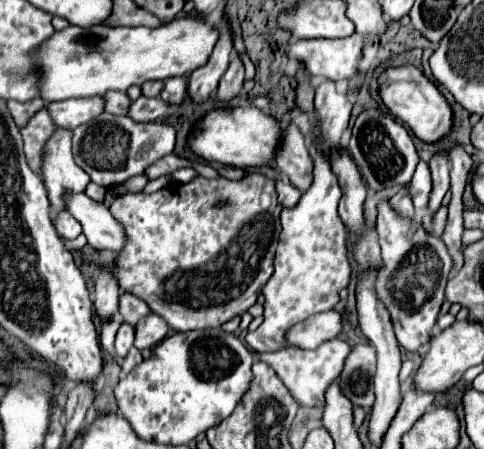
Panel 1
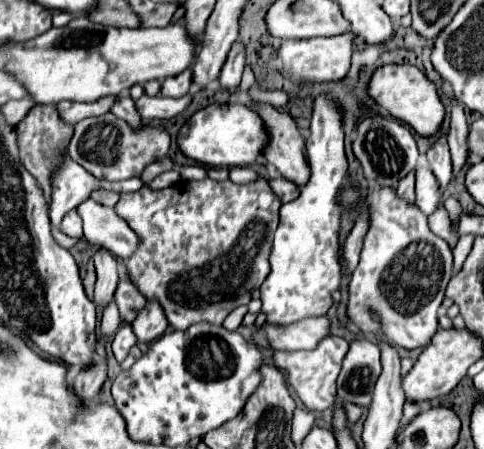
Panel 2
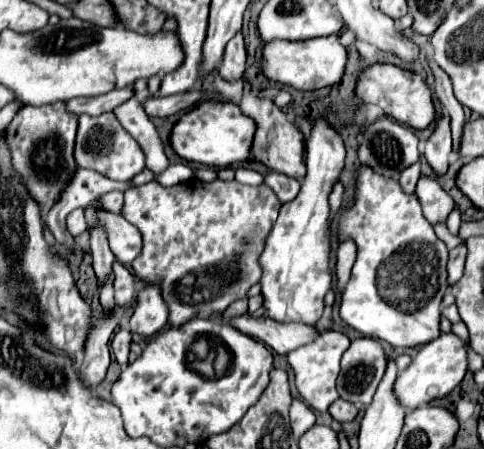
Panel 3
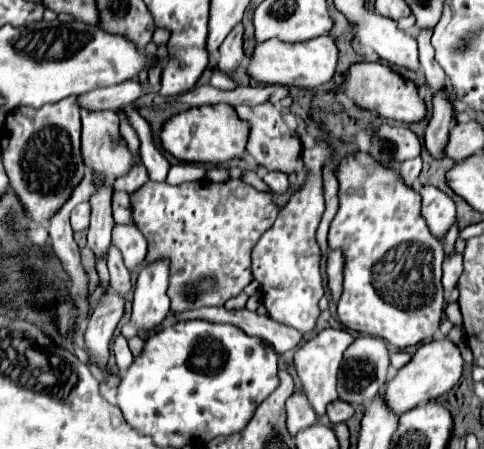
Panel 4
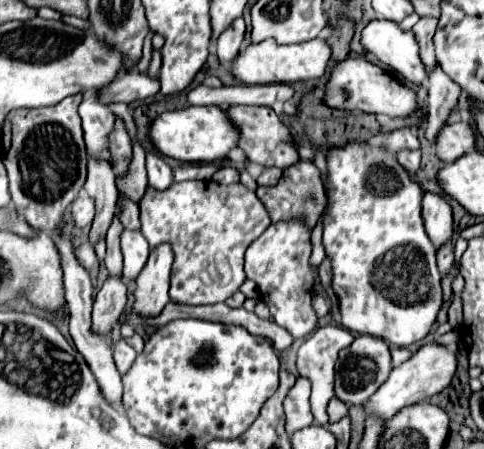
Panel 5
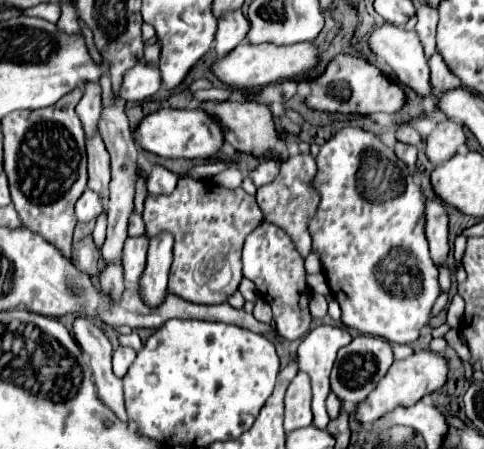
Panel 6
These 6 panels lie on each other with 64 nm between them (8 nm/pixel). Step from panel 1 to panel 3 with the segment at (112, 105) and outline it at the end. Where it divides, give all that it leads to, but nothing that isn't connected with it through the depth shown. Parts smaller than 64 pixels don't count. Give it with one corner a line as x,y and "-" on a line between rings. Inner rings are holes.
134,96
132,100
120,104
120,108
116,108
114,114
120,120
120,124
124,126
124,130
140,144
140,148
146,156
146,168
152,170
154,176
162,174
170,162
164,154
158,132
156,132
154,124
150,122
150,118
146,116
138,98

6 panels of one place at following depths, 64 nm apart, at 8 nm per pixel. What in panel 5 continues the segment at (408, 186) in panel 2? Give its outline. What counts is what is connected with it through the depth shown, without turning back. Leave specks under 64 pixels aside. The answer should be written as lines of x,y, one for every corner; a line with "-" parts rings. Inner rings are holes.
400,150
396,156
408,172
416,172
420,168
420,150

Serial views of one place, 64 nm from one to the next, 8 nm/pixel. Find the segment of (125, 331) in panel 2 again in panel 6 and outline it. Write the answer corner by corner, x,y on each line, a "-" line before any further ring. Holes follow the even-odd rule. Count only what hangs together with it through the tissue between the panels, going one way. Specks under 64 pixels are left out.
120,346
120,348
114,352
114,374
116,374
118,378
124,378
126,372
128,372
128,368
132,366
134,358
136,358
136,352
134,352
132,348

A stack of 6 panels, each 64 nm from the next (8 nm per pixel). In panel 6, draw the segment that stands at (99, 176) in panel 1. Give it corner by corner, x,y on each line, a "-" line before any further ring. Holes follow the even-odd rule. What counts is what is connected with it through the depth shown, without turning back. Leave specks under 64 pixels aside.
84,82
84,96
76,106
76,112
84,124
86,134
94,134
98,130
98,120
100,120
100,110
102,110
102,90
98,84

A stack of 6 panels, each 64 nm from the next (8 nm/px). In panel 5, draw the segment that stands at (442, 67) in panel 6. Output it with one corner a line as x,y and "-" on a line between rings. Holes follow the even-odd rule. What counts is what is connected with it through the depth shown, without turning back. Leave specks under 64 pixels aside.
440,64
434,66
434,70
428,76
428,128
426,138
432,142
436,140
436,132
446,124
446,118
450,110
454,108
456,100
460,98
462,90
460,86
444,74

